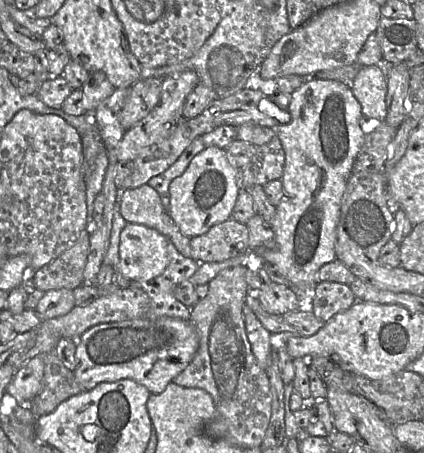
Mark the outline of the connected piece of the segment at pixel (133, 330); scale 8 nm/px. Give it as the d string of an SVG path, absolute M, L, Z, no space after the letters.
M160 317L102 323L90 327L77 339L77 367L73 372L82 392L102 382L132 379L159 394L188 366L198 347L199 337L190 320Z

